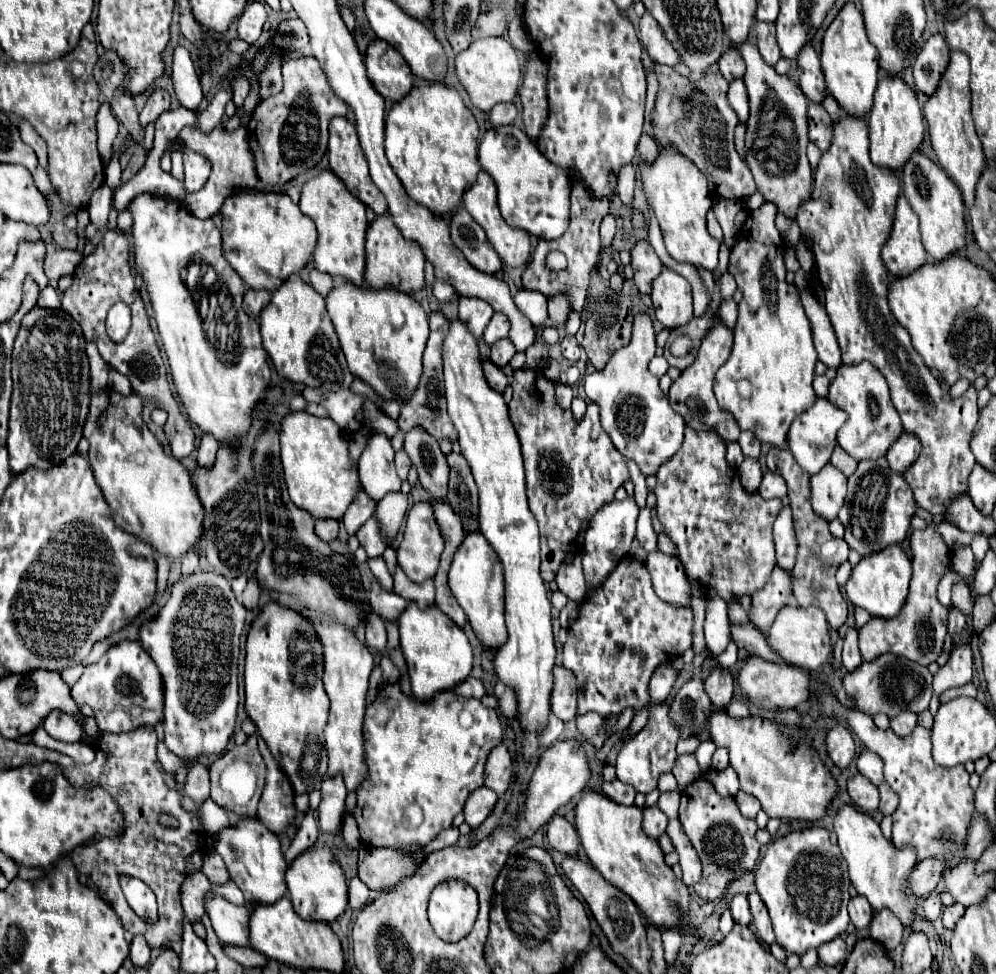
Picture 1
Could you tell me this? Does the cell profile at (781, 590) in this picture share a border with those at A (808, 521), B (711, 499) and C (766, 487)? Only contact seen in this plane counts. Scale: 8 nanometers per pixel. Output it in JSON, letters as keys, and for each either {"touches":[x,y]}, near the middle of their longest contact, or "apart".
{"A":{"touches":[791,584]},"B":{"touches":[766,581]},"C":"apart"}

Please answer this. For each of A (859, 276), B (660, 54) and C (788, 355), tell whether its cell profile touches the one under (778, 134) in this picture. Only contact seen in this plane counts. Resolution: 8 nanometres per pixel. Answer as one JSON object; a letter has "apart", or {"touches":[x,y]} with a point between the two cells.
{"A":{"touches":[803,201]},"B":"apart","C":{"touches":[773,203]}}

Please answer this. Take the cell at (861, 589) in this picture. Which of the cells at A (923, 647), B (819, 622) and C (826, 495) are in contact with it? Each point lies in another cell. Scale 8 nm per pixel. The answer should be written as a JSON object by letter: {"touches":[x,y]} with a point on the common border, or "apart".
{"A":{"touches":[906,596]},"B":"apart","C":"apart"}

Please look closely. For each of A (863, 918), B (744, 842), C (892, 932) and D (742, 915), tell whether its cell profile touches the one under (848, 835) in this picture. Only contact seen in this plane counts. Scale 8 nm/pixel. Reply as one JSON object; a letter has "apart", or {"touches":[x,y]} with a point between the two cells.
{"A":{"touches":[867,900]},"B":"apart","C":{"touches":[894,915]},"D":"apart"}

